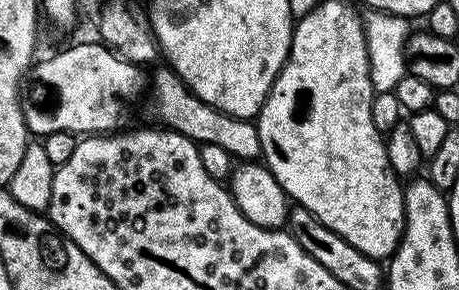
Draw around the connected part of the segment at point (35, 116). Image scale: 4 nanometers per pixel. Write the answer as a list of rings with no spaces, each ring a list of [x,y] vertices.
[[[103,43],[98,44],[76,44],[73,48],[64,48],[61,52],[56,52],[53,56],[48,56],[45,60],[37,59],[33,63],[27,77],[26,87],[22,92],[22,99],[20,105],[22,106],[22,114],[24,115],[24,121],[28,127],[29,133],[33,137],[43,138],[54,134],[55,132],[71,132],[73,134],[116,134],[121,130],[127,129],[128,124],[132,120],[132,111],[136,108],[136,103],[140,100],[140,95],[145,95],[146,92],[146,72],[141,65],[134,64],[117,54],[111,47],[105,46]]]

